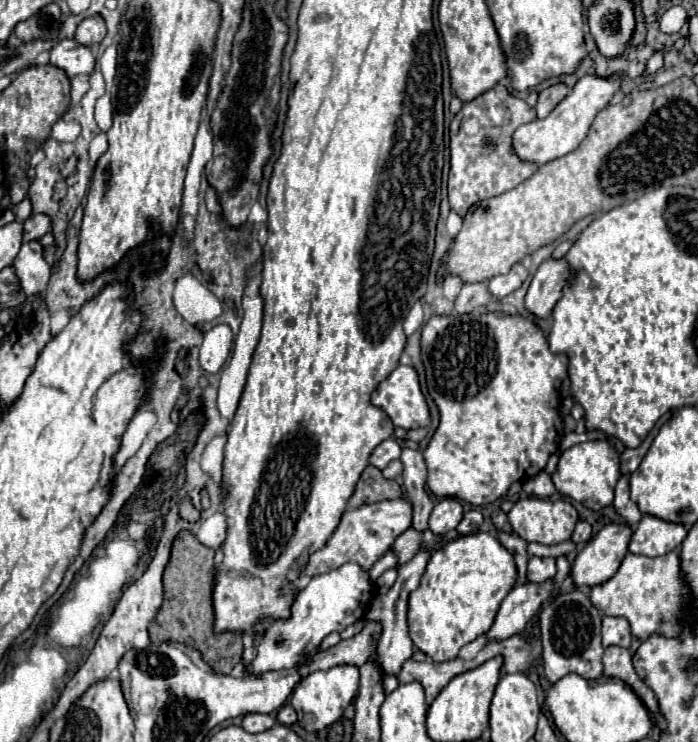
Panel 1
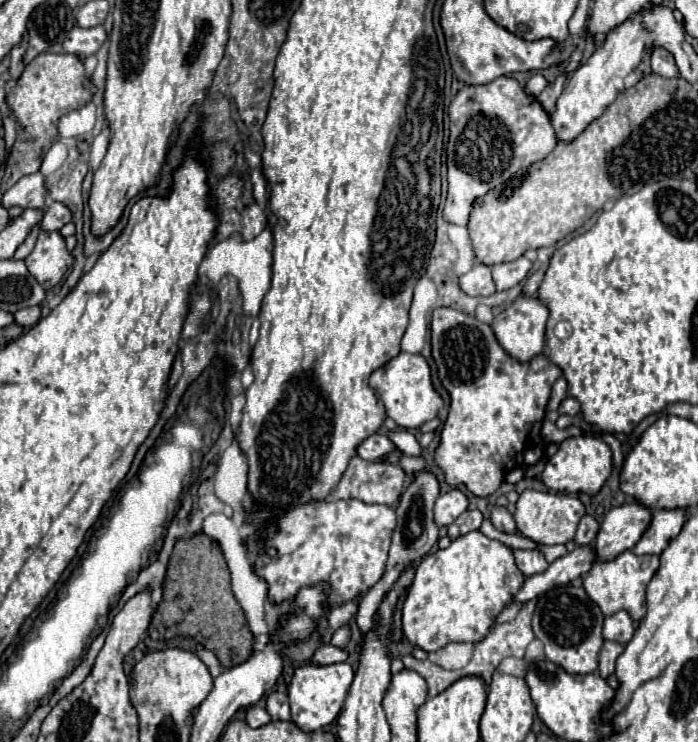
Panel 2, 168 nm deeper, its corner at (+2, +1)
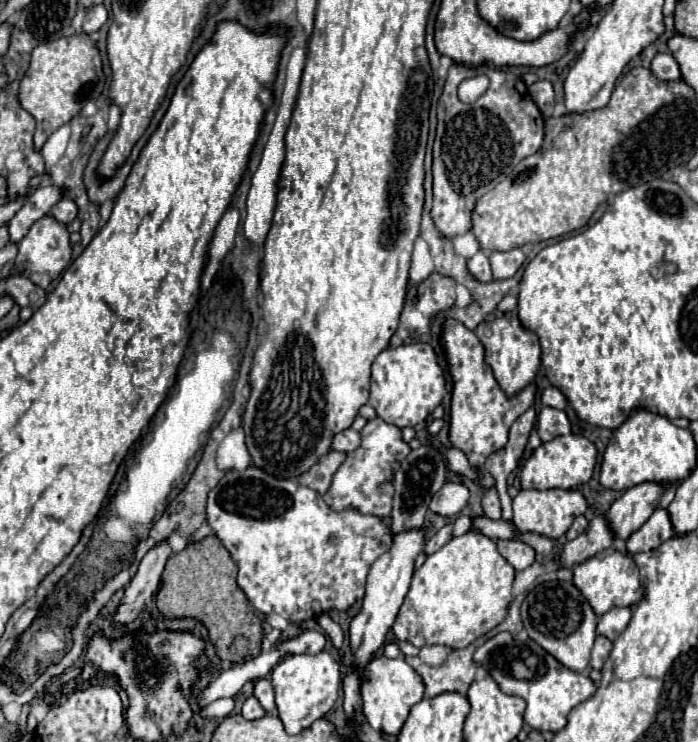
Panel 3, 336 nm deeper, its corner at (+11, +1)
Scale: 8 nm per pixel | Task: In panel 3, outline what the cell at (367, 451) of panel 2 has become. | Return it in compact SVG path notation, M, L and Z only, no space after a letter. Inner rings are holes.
M345 429L341 433L337 433L337 437L333 439L333 449L335 451L345 451L351 453L361 445L361 435L355 429Z

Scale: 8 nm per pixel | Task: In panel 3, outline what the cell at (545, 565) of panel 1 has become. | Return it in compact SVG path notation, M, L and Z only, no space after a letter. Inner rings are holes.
M497 541L497 547L515 571L523 571L535 561L535 549L523 541Z

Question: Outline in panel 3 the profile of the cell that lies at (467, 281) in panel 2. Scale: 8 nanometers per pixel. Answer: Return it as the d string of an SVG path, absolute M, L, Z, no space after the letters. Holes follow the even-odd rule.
M477 251L469 261L467 261L467 269L469 273L481 281L481 283L489 283L493 277L491 277L491 267L489 267L489 257L485 251Z

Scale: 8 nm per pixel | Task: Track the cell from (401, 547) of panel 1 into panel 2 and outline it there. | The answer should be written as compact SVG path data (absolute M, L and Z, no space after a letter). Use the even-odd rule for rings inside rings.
M422 469L414 475L414 479L410 481L410 485L404 489L402 497L400 497L400 503L396 507L396 529L394 529L394 537L392 537L392 547L390 547L390 557L388 557L388 565L386 565L386 573L384 577L364 595L364 599L360 601L358 605L358 615L356 615L356 621L358 621L358 627L362 633L366 633L368 629L374 627L372 623L372 617L382 601L382 597L390 591L390 587L394 585L394 581L400 577L400 571L414 563L418 565L420 559L432 551L432 547L438 543L438 525L434 523L434 515L432 515L432 509L434 509L434 501L438 499L440 495L440 481L438 477L430 471L430 469Z

